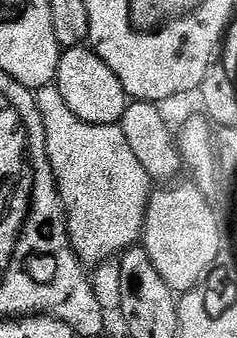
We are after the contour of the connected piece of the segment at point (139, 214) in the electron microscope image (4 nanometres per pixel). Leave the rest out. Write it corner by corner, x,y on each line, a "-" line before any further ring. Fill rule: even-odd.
56,86
45,87
36,93
36,98
39,106
39,111
45,122
45,132
47,134
47,154
49,163
52,166
52,171
55,172
56,184
59,188
61,203
65,208
65,215
68,216
68,234
69,242
72,244
73,250
77,254
79,262
87,266
98,266
104,262
112,261
115,257
123,254
135,246
144,235
146,208
149,206
151,197
151,180
145,173
142,164
135,157
135,152
131,149
131,144
128,144
127,138
123,136
120,125
115,126
95,126
87,125
80,121
63,100
62,93
59,92

